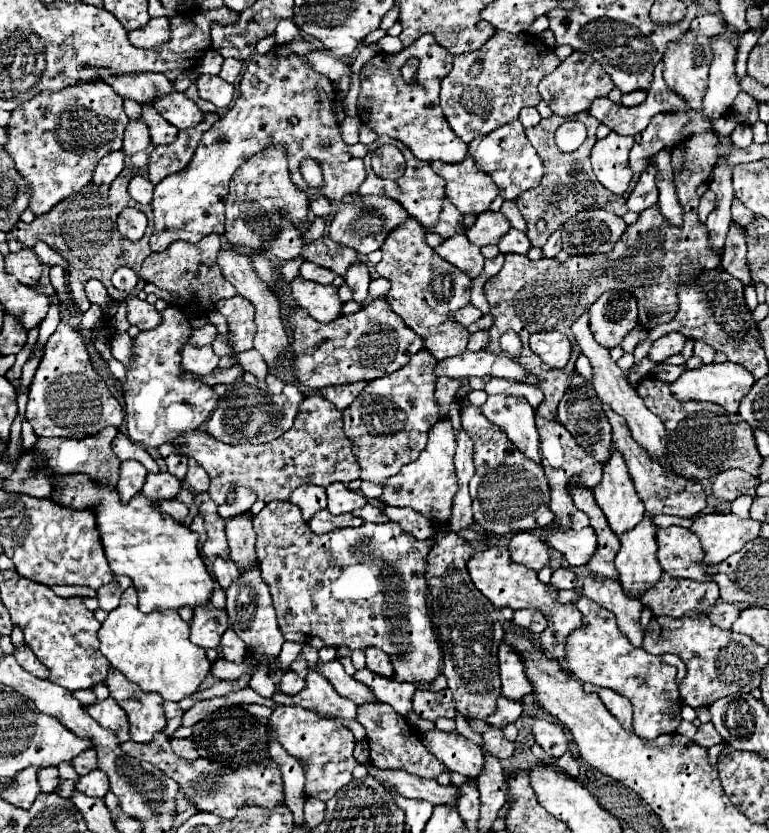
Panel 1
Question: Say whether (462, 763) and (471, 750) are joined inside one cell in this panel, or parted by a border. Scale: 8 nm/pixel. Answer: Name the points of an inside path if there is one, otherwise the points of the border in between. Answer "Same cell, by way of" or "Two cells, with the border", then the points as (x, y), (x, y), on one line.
Same cell, by way of (467, 757)

